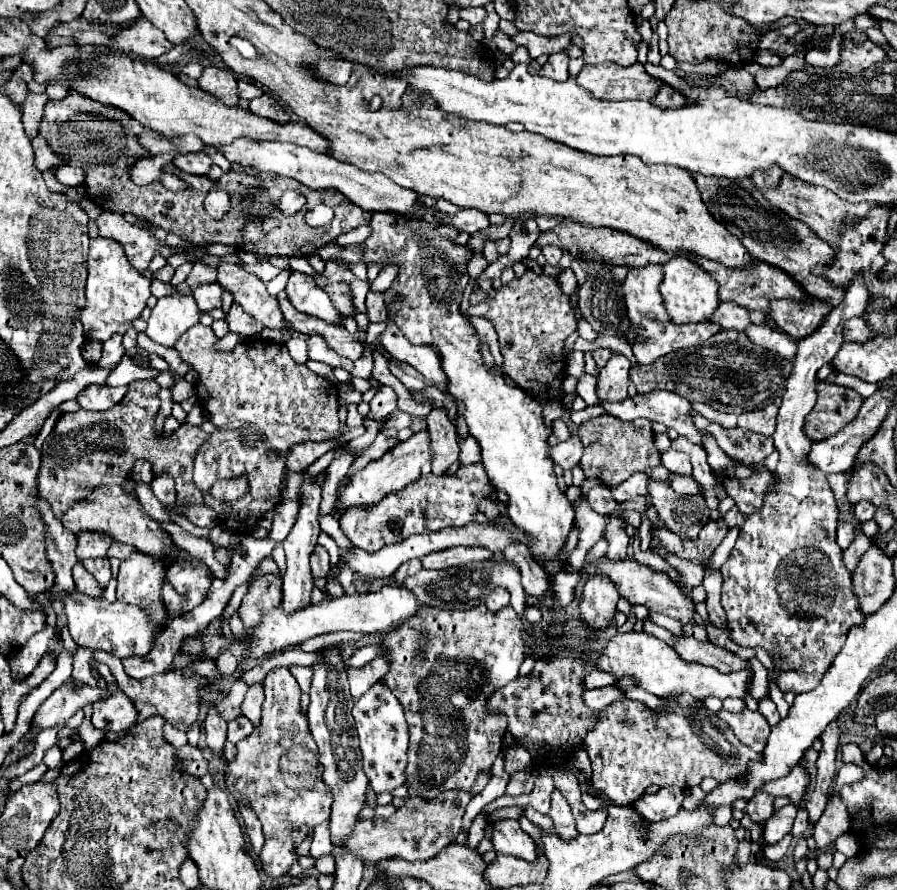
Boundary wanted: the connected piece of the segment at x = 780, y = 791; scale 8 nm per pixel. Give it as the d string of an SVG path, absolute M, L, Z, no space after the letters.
M795 766L791 770L791 774L787 774L785 778L767 782L767 786L763 786L761 792L769 792L773 796L789 796L791 804L797 806L805 794L807 784L809 784L809 774L805 770L801 770L801 766Z

